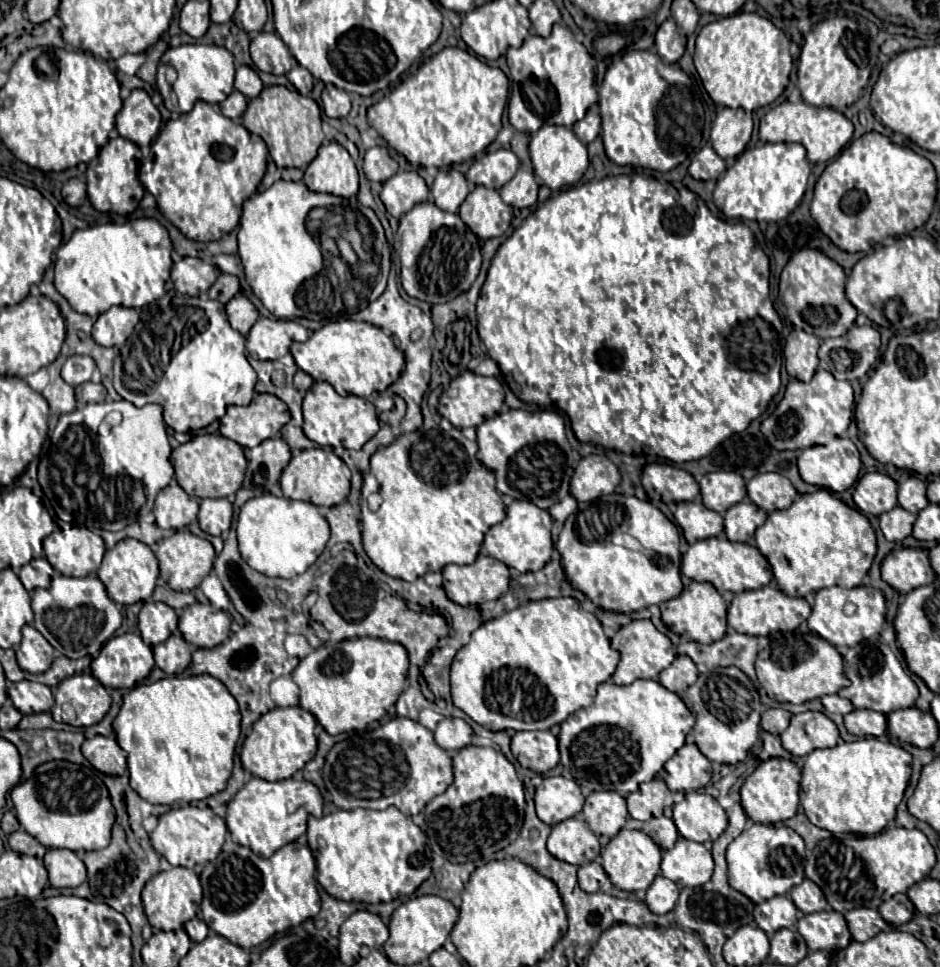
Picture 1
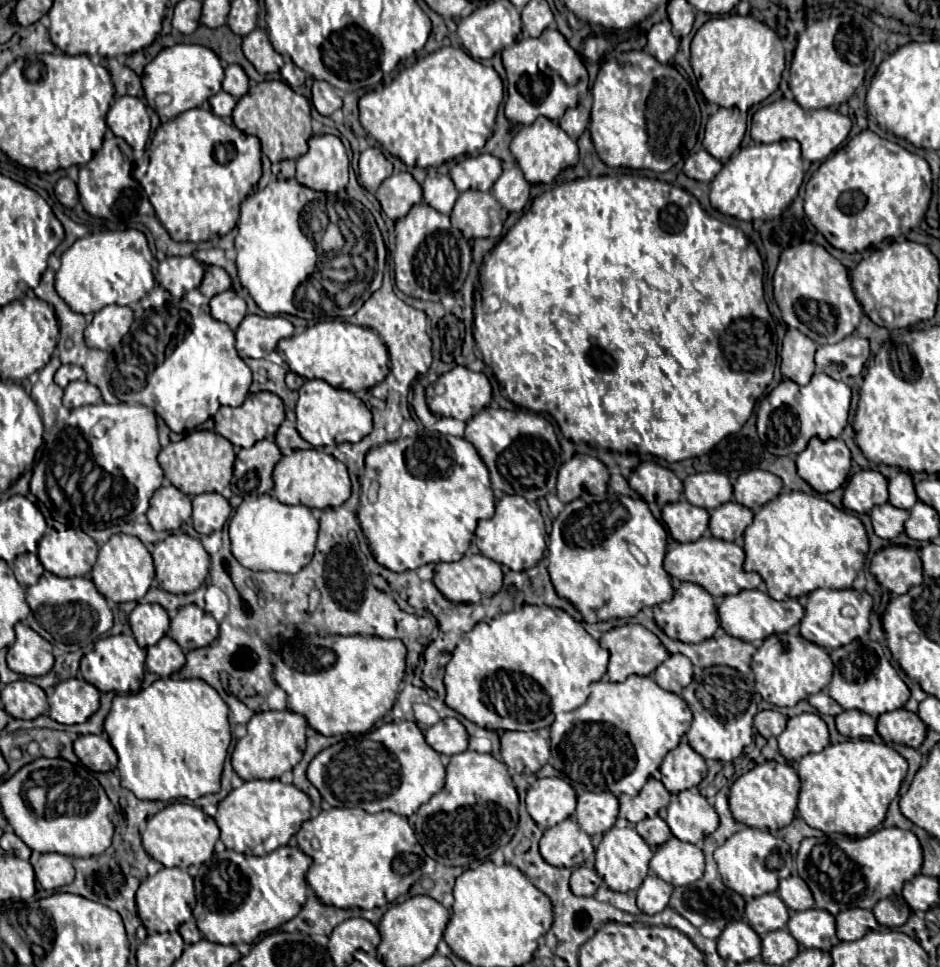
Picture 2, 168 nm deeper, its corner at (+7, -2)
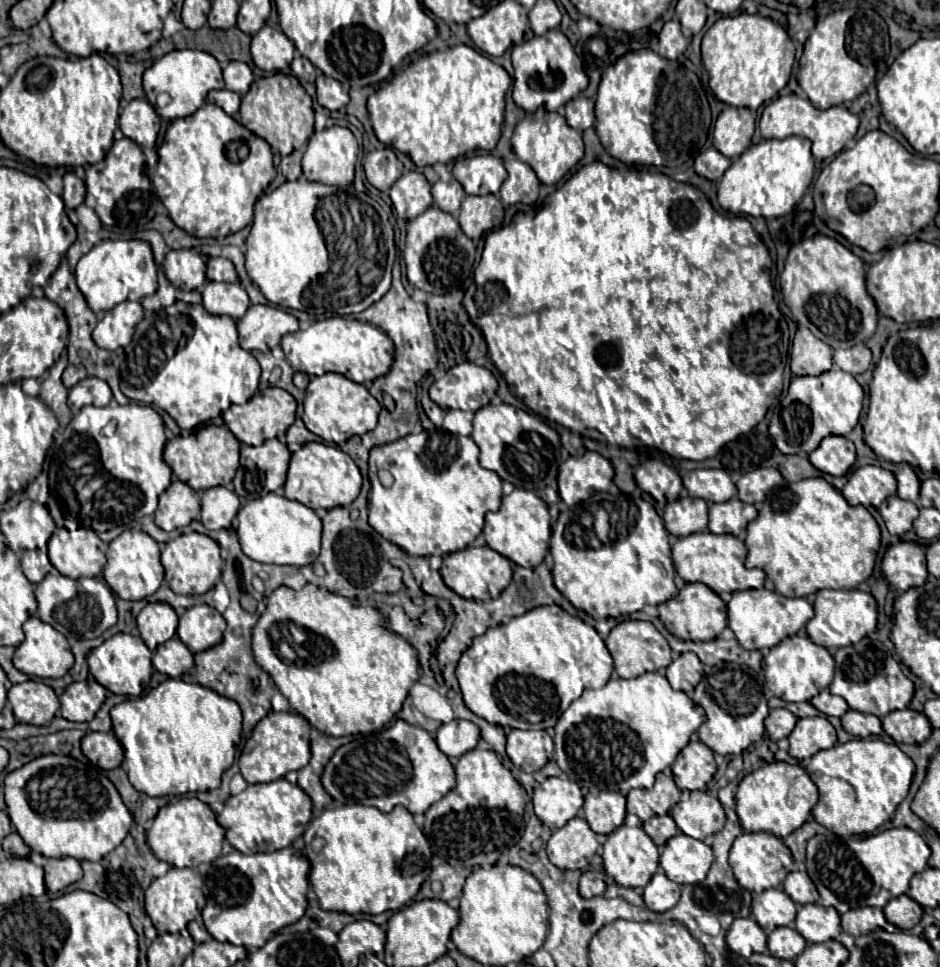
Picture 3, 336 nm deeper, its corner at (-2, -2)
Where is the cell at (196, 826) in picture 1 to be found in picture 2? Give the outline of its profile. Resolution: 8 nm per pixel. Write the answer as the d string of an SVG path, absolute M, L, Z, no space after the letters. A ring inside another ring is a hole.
M170 804L158 814L154 814L148 820L148 826L142 834L144 850L158 862L162 862L168 868L182 868L186 870L192 864L202 864L214 854L214 844L220 838L220 830L208 814L204 814L200 808L190 806L190 804Z

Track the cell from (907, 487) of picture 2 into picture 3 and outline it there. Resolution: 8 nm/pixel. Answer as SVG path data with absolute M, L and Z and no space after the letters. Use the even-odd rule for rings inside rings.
M903 464L895 476L897 476L897 484L899 484L897 496L919 504L919 478L913 472L913 468L909 464Z

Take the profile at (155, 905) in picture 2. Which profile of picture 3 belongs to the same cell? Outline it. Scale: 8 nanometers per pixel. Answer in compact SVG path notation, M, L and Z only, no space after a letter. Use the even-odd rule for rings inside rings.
M169 868L169 872L161 878L155 878L151 886L145 890L145 910L157 928L157 933L169 932L177 934L185 930L203 910L205 906L205 896L203 896L204 878L193 868Z

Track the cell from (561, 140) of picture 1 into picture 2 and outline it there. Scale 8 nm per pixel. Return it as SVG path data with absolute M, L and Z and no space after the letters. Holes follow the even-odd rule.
M536 118L532 126L522 126L512 138L510 150L530 184L552 184L562 170L572 168L578 162L576 142L548 118Z

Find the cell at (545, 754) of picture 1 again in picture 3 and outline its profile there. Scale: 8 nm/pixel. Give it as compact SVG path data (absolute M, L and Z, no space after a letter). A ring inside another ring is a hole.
M511 730L507 736L507 756L523 772L535 772L554 754L552 738L545 730Z

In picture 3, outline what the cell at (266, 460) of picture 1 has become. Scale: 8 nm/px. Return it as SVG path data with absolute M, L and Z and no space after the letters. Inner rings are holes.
M277 438L265 440L261 446L241 444L241 464L233 478L239 498L255 500L275 492L285 484L291 452Z

